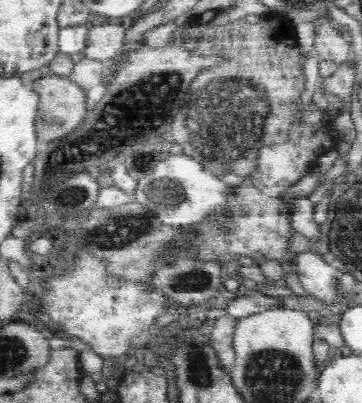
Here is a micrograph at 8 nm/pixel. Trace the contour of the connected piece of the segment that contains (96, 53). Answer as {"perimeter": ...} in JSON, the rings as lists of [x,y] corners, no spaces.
{"perimeter":[[[107,21],[97,26],[90,26],[86,48],[80,56],[104,63],[114,60],[124,50],[126,32],[122,25],[110,24]]]}

